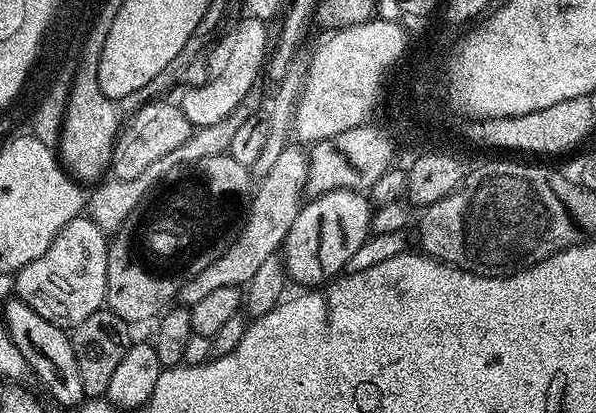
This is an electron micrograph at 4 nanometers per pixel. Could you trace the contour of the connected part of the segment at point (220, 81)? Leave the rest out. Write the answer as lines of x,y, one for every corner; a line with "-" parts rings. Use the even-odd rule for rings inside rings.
242,16
235,25
226,32
226,37
214,47
208,50
209,55
209,78
205,85
197,85
189,89
179,98
179,104
183,115
194,127
219,123
221,119
231,114
248,89
258,81
263,68
267,63
267,56
271,51
270,26
259,19
251,19

